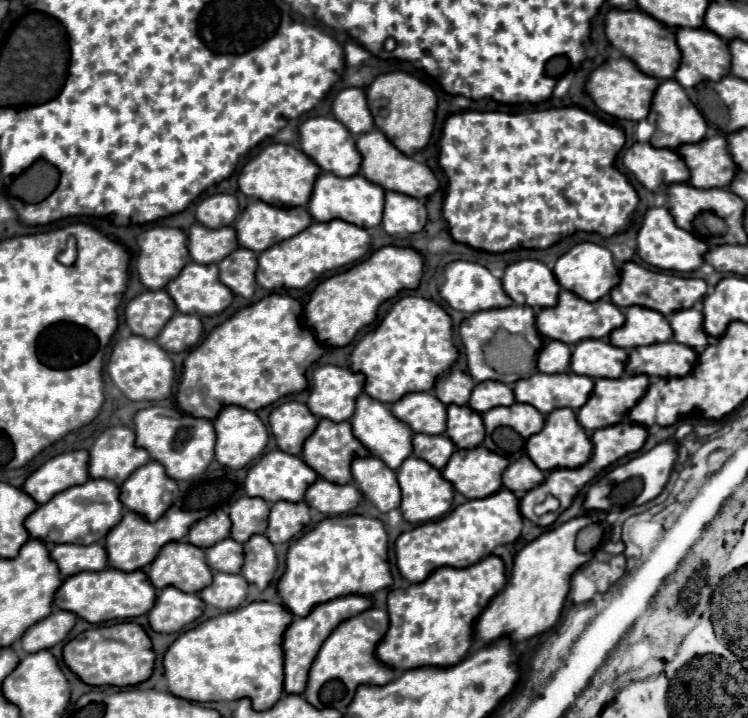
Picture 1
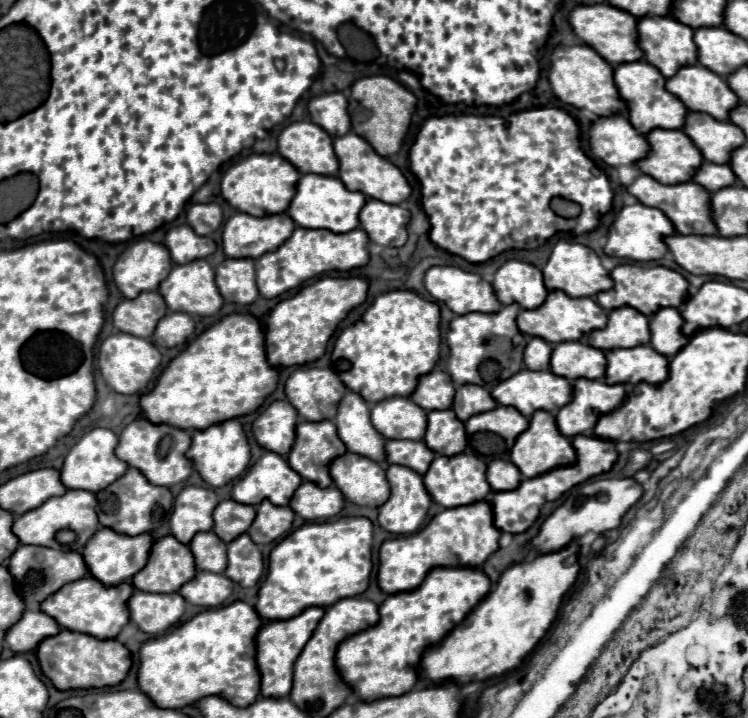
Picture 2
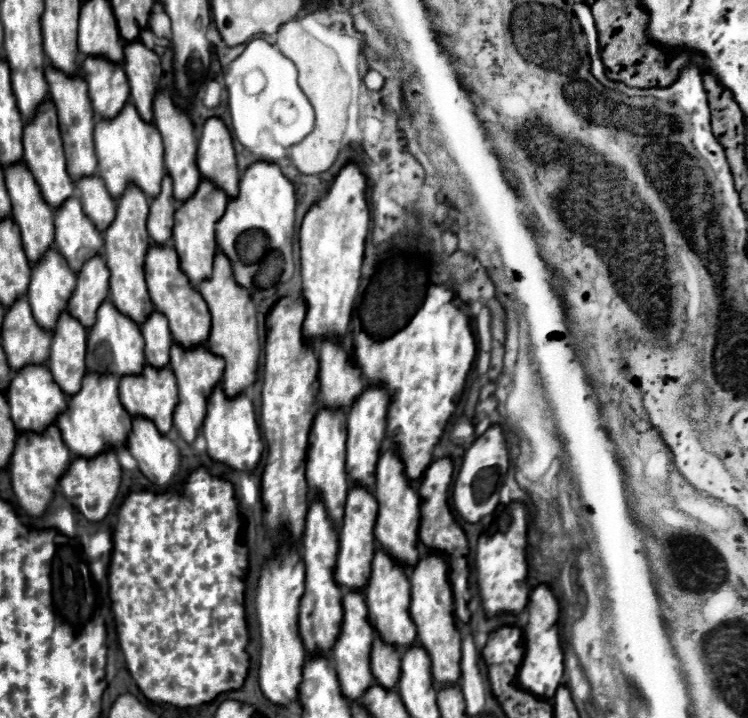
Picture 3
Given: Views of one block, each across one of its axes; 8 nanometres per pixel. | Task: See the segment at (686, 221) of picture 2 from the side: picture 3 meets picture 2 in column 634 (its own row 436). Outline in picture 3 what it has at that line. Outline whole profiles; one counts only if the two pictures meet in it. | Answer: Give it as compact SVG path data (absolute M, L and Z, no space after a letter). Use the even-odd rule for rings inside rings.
M172 344L170 348L170 368L178 382L178 398L180 404L174 410L174 428L182 436L184 442L192 444L202 428L202 422L206 418L206 402L214 390L216 384L220 384L224 376L224 360L208 352L204 346L194 350L184 350L178 344Z

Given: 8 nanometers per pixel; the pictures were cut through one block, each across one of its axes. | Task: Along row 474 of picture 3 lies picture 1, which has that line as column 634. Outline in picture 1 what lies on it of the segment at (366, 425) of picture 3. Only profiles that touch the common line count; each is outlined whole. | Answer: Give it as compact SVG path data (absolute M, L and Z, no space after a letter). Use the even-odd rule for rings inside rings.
M664 342L664 344L650 344L638 346L628 352L628 374L646 374L646 376L686 376L696 366L698 352L688 348L680 342Z

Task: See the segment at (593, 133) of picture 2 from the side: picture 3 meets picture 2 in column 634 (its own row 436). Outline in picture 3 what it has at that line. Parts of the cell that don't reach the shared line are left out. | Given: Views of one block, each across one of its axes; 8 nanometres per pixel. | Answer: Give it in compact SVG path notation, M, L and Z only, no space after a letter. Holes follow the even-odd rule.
M132 420L128 450L136 458L140 472L154 486L170 484L180 470L178 446L166 436L160 436L160 432L156 432L156 426L148 420Z

